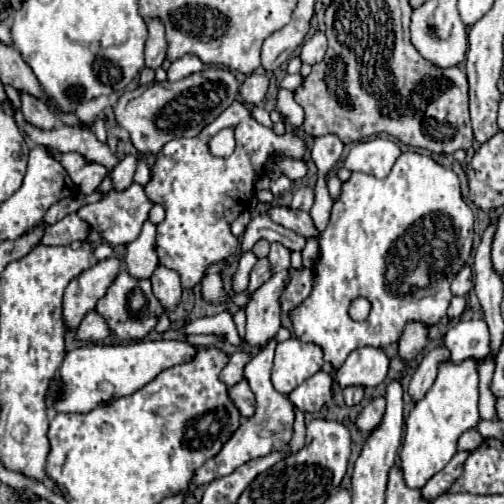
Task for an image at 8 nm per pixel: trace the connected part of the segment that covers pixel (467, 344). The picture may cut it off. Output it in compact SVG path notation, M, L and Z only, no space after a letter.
M460 320L454 328L444 336L444 344L452 352L454 364L460 364L468 358L484 360L490 352L490 330L484 320Z

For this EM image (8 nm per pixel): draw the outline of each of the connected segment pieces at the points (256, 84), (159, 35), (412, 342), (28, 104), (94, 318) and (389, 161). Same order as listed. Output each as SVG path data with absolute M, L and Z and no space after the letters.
M250 74L240 88L242 100L248 104L262 104L268 92L268 84L270 84L270 78L266 74Z
M160 18L148 20L148 40L146 40L146 66L158 68L166 58L166 32Z
M410 322L404 330L404 336L400 338L400 346L398 352L400 356L408 362L410 358L414 358L424 346L428 344L428 328L420 322Z
M22 94L22 114L24 120L40 130L54 130L56 128L56 114L48 108L46 102Z
M96 310L88 312L76 330L76 338L82 342L100 342L106 336L110 336L110 328L108 328L106 320Z
M372 138L358 142L344 160L344 166L350 172L364 172L374 174L376 178L386 178L400 154L402 152L396 142L388 138Z

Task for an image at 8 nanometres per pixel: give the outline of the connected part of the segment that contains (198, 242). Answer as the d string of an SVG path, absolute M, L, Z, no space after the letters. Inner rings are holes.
M234 102L198 136L176 138L158 152L152 166L152 178L144 190L150 202L160 204L166 210L164 222L158 224L156 250L160 264L178 272L182 288L194 288L210 264L238 252L240 240L230 232L230 226L244 210L248 210L256 192L254 184L266 172L268 158L284 156L302 160L306 150L304 138L296 132L278 136L272 128L258 124L242 102ZM228 126L236 128L236 150L230 158L216 158L208 152L208 140Z

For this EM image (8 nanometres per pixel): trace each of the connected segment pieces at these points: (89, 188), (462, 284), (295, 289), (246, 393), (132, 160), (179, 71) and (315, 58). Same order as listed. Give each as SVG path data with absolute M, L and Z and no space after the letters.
M48 148L48 152L50 152L52 158L56 158L56 160L66 168L68 176L72 178L72 182L74 182L74 184L80 188L80 192L84 192L84 194L92 194L92 192L96 190L96 186L102 182L104 174L106 174L104 166L100 166L100 164L90 164L90 162L86 162L86 160L84 160L80 154L76 154L76 152L62 154L62 152L54 150L54 148Z
M464 266L452 282L452 294L454 296L466 296L470 292L470 288L472 288L472 270L468 266Z
M304 268L302 272L292 270L292 280L286 286L284 296L280 298L282 300L282 312L286 316L288 316L288 312L298 308L310 296L310 292L312 292L312 278L314 278L314 274L312 274L310 268Z
M242 380L240 384L232 386L228 392L230 392L230 398L236 402L236 406L240 408L242 418L252 418L254 410L256 410L256 398L254 398L248 382Z
M128 154L126 158L120 160L120 164L116 166L116 170L112 170L112 180L114 180L114 188L116 190L124 190L132 184L132 176L134 176L134 170L136 170L136 156Z
M186 54L186 56L172 62L172 66L168 70L168 80L174 82L174 80L180 80L180 78L186 78L194 72L200 72L202 68L204 68L204 64L200 62L200 58L196 58L194 54Z
M316 32L310 40L304 42L302 52L300 52L300 58L302 58L302 62L314 66L314 64L320 64L320 62L324 60L326 50L328 50L328 40L326 40L326 36L324 36L322 32Z

